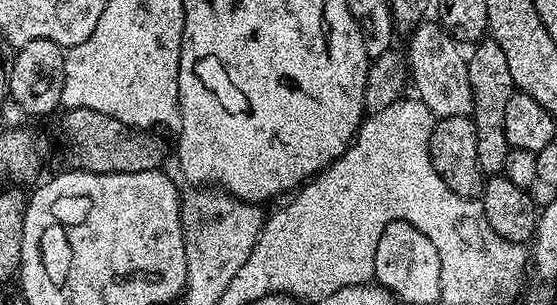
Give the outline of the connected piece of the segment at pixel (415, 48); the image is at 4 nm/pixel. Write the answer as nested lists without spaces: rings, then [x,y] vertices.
[[[421,21],[409,39],[407,50],[407,71],[411,76],[416,98],[431,109],[437,119],[443,117],[472,116],[473,94],[469,80],[469,65],[466,56],[461,56],[462,44],[445,32],[440,22]]]

